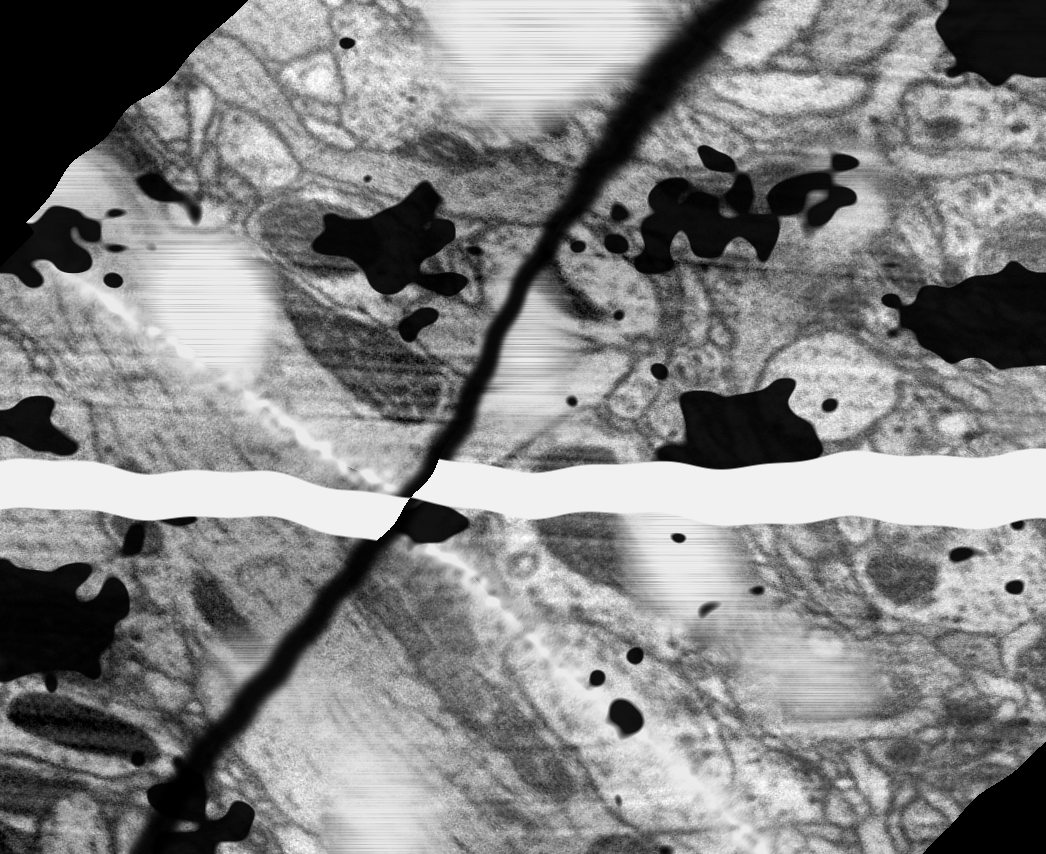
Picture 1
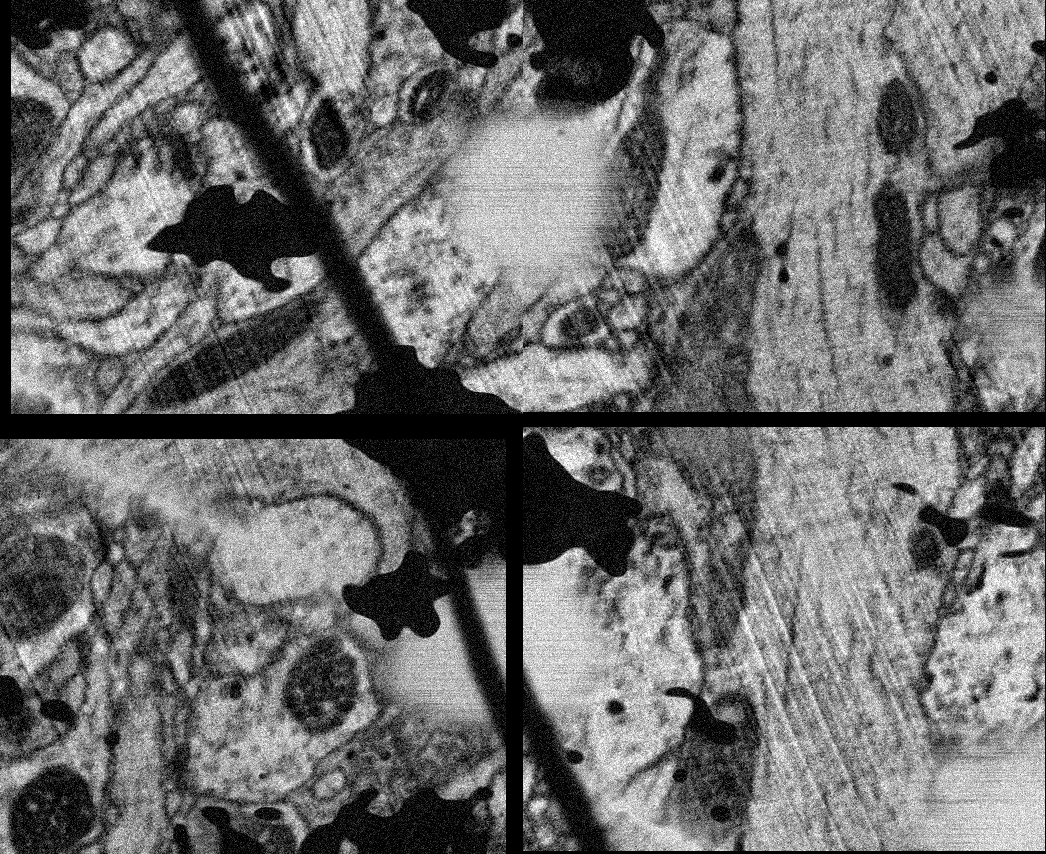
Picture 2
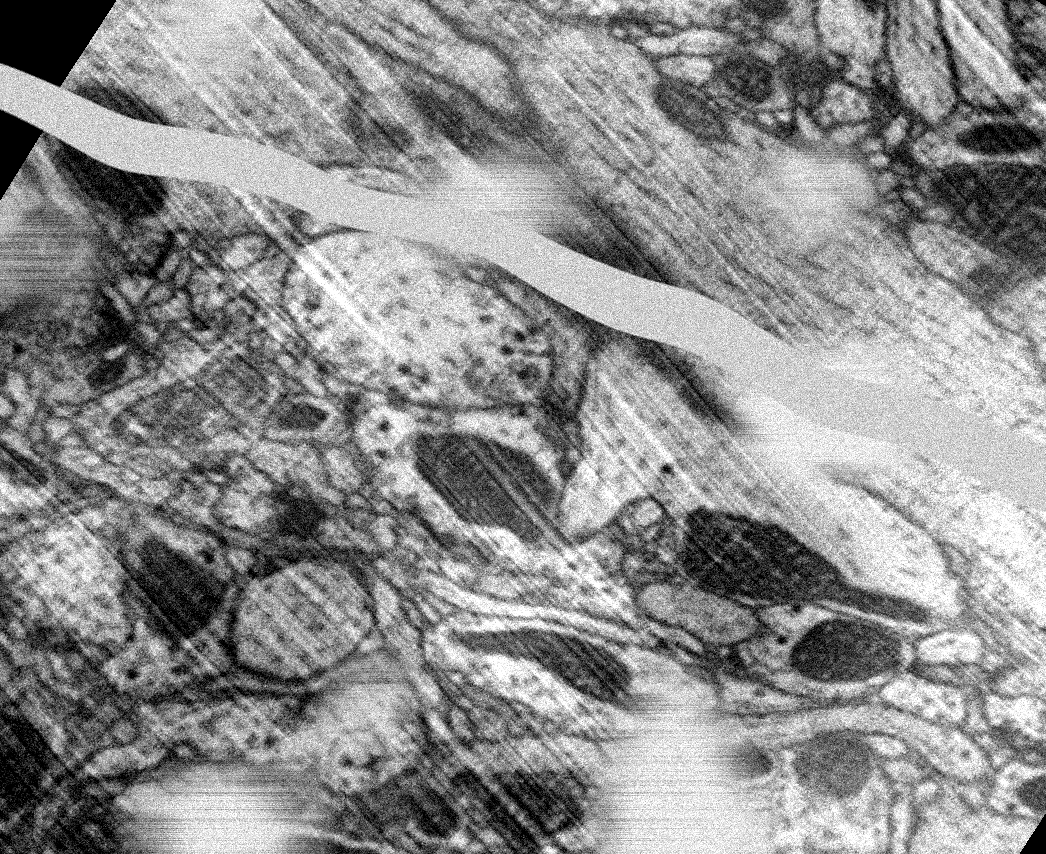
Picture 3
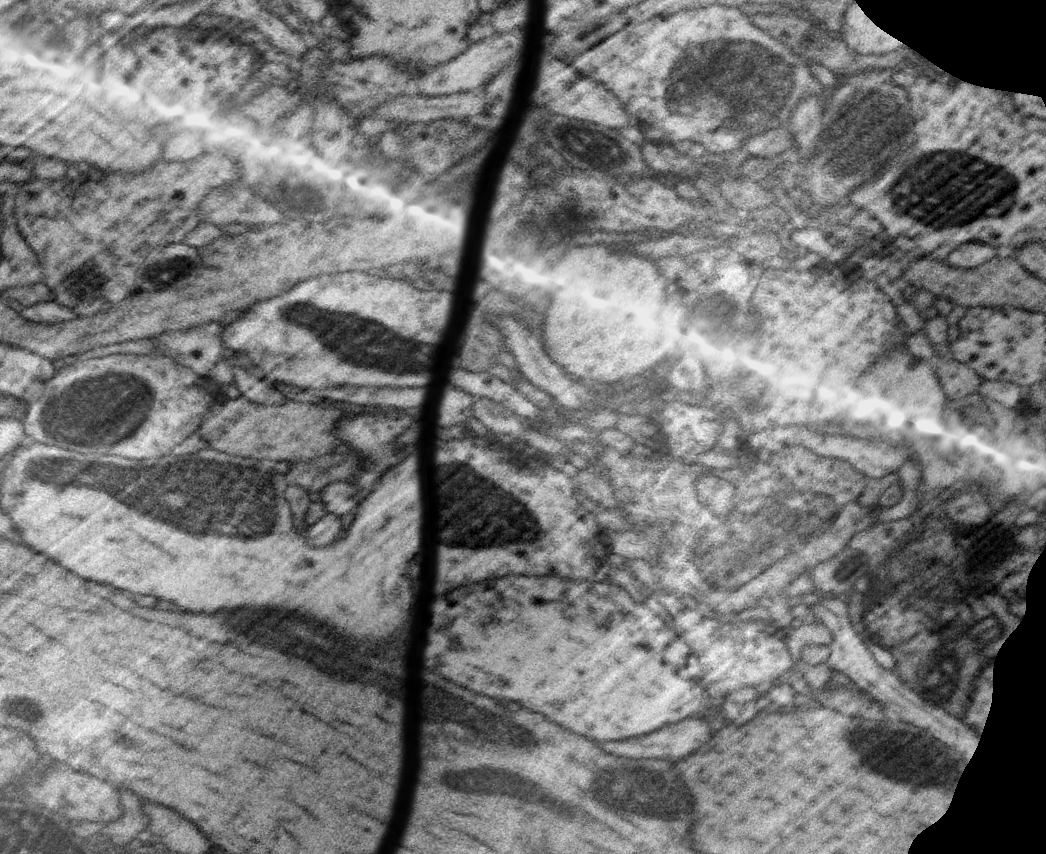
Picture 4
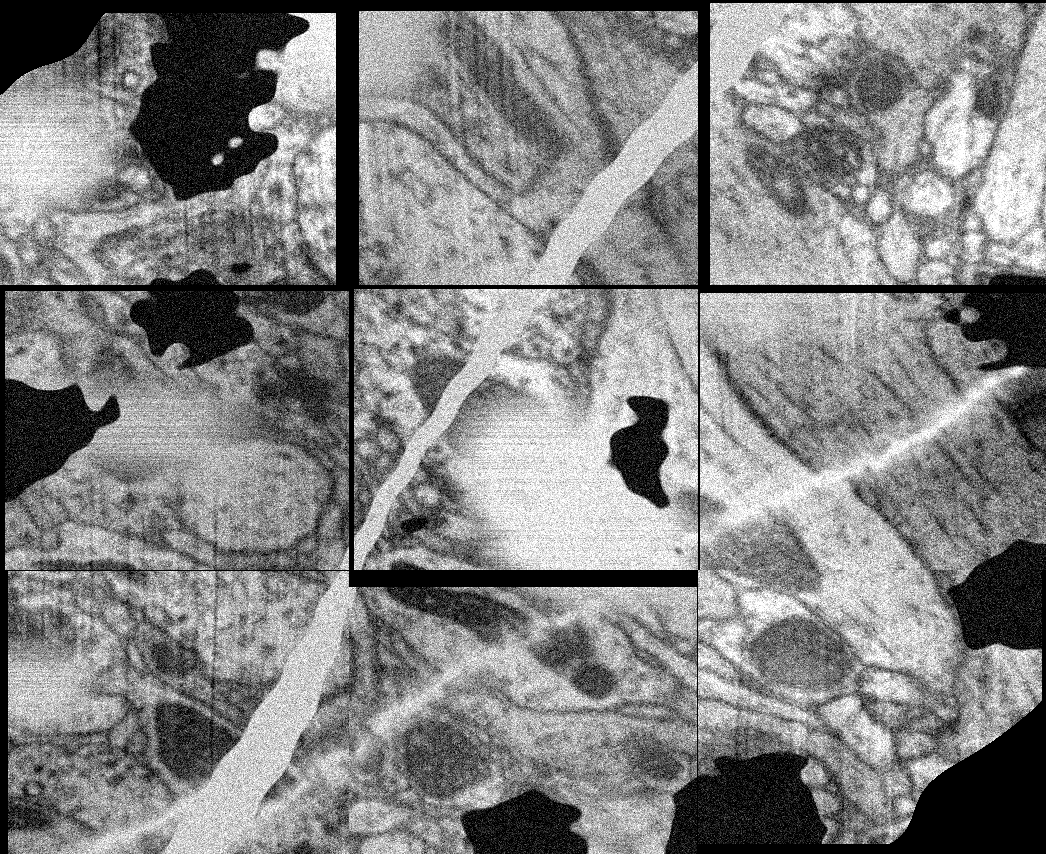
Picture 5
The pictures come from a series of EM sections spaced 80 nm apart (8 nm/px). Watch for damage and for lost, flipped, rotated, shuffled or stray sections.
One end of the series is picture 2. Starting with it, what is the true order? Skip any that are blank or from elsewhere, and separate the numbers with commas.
2, 1, 4, 3, 5

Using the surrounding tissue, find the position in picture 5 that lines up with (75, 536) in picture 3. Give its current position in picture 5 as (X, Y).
(48, 348)

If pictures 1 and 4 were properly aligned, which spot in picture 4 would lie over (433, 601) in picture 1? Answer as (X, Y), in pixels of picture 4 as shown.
(384, 641)

